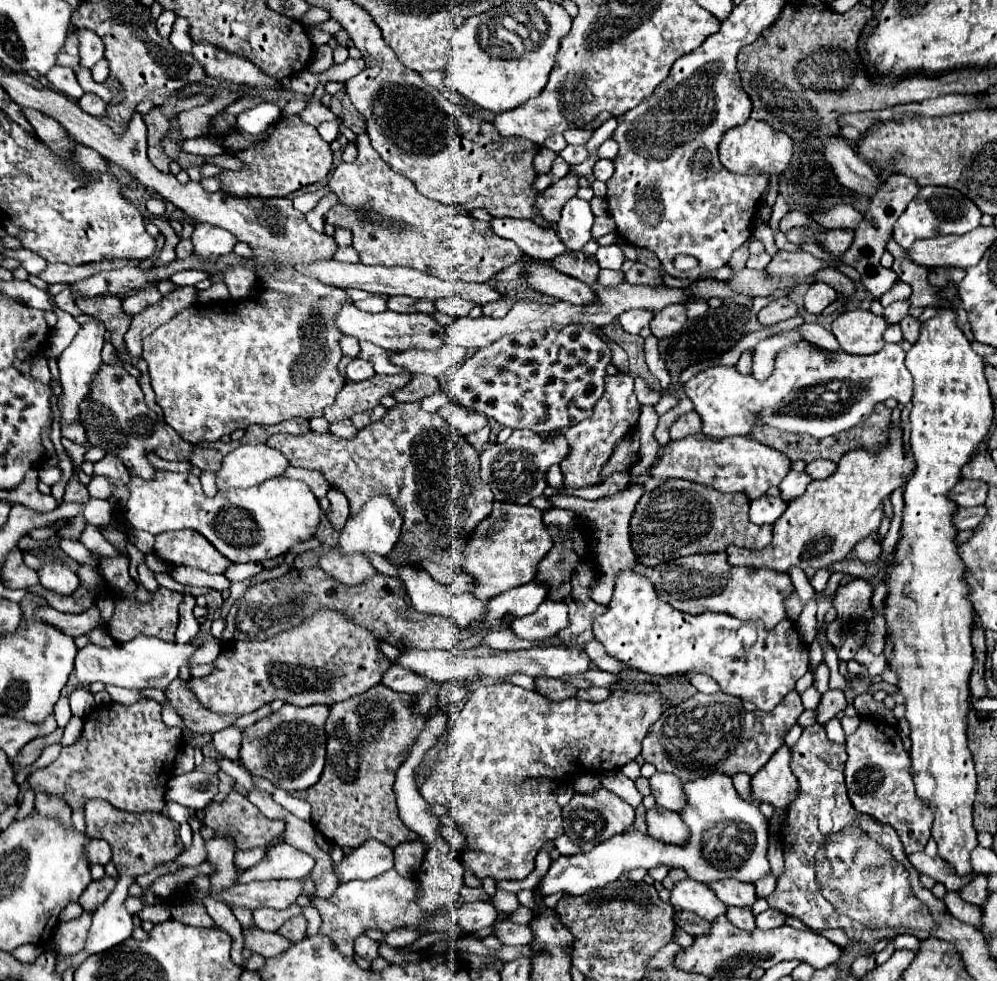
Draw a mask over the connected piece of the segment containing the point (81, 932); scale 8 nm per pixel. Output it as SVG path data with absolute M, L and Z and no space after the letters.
M83 912L75 920L59 922L59 926L55 930L55 942L57 942L61 954L75 954L75 952L83 950L87 932L91 928L91 918L93 918L93 912Z

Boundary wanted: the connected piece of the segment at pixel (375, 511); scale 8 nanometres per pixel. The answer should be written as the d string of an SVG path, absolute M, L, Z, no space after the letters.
M373 494L373 498L369 502L365 502L365 506L357 514L349 516L349 522L341 530L339 552L341 554L375 552L375 554L387 556L393 550L393 546L397 544L399 534L401 534L401 514L397 510L397 504L387 494Z

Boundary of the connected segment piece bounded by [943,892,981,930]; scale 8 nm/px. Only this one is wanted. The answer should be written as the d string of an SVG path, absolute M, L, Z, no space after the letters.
M947 892L943 902L947 904L949 912L955 918L959 918L959 920L963 920L963 922L981 930L981 908L979 906L973 906L971 902L963 902L957 892Z

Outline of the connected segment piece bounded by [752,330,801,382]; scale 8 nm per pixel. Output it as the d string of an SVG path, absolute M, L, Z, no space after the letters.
M797 330L783 332L779 336L767 338L756 346L753 362L752 374L760 382L765 381L774 369L775 356L787 344L795 344L801 340L801 334Z

